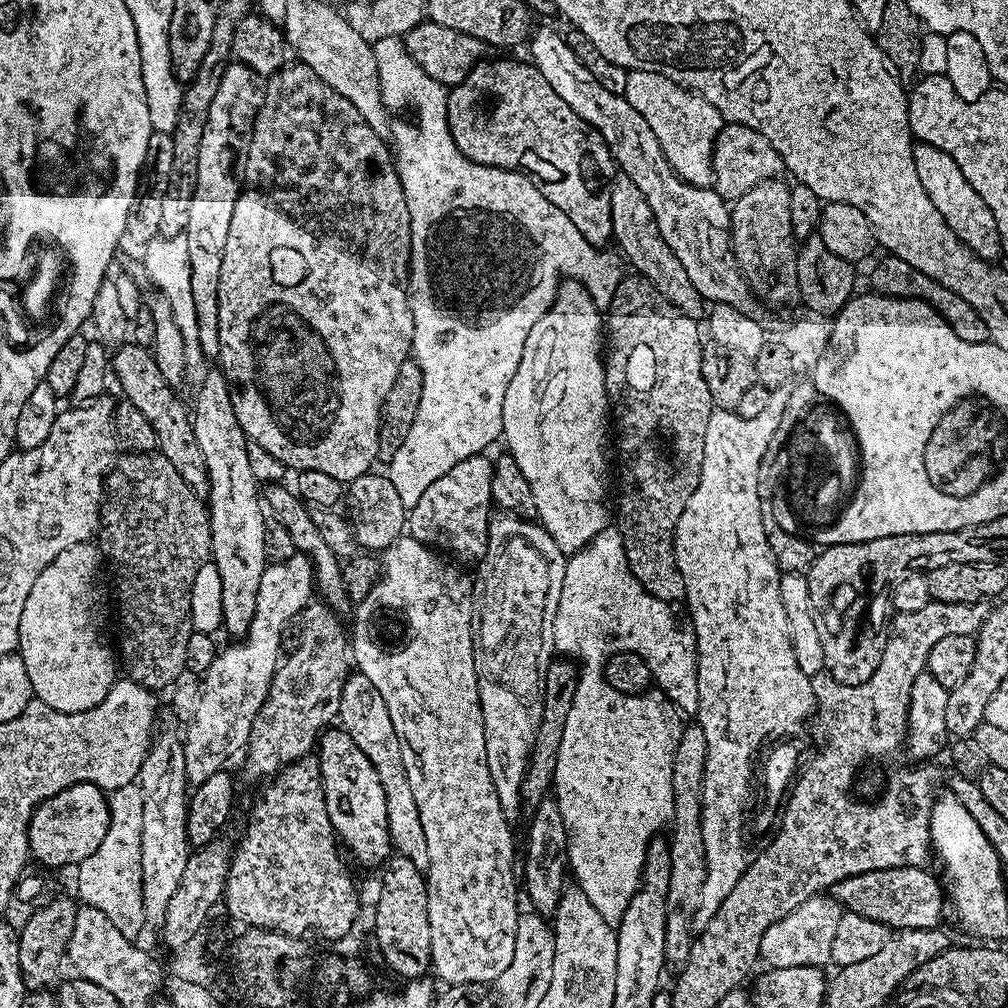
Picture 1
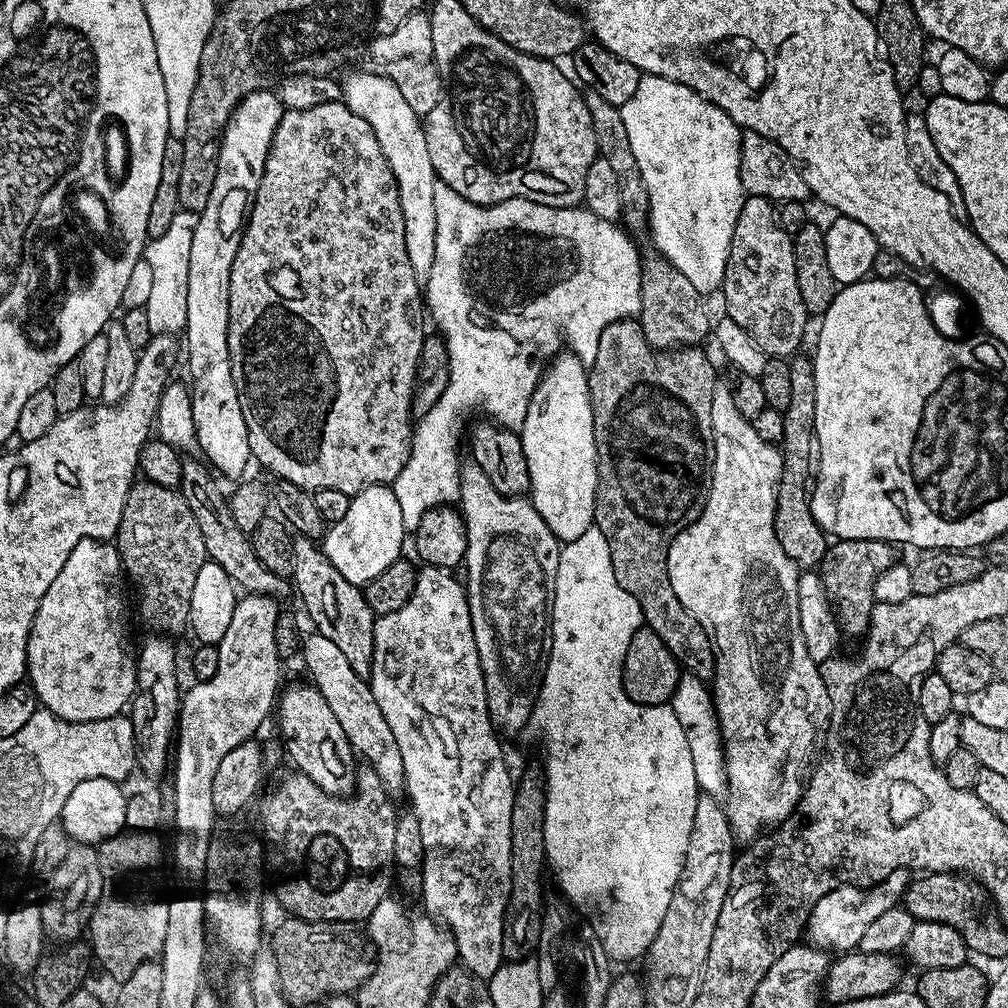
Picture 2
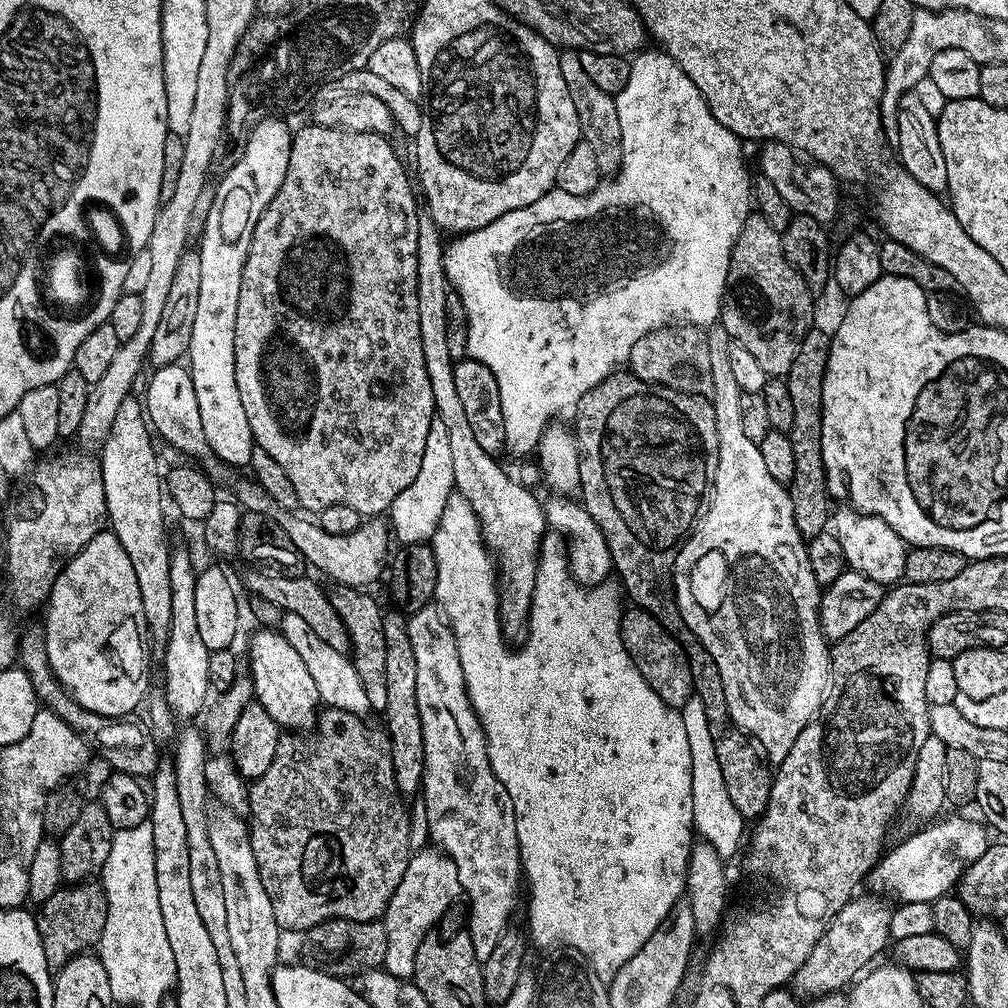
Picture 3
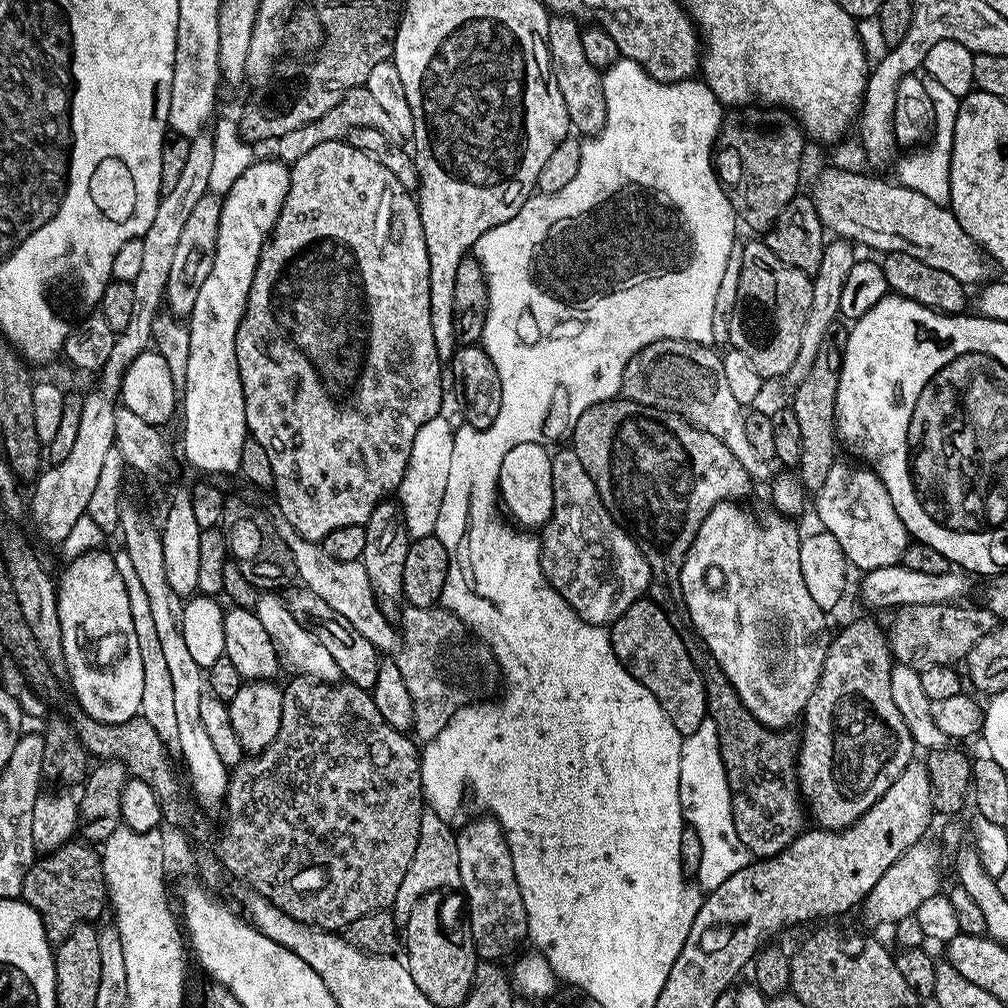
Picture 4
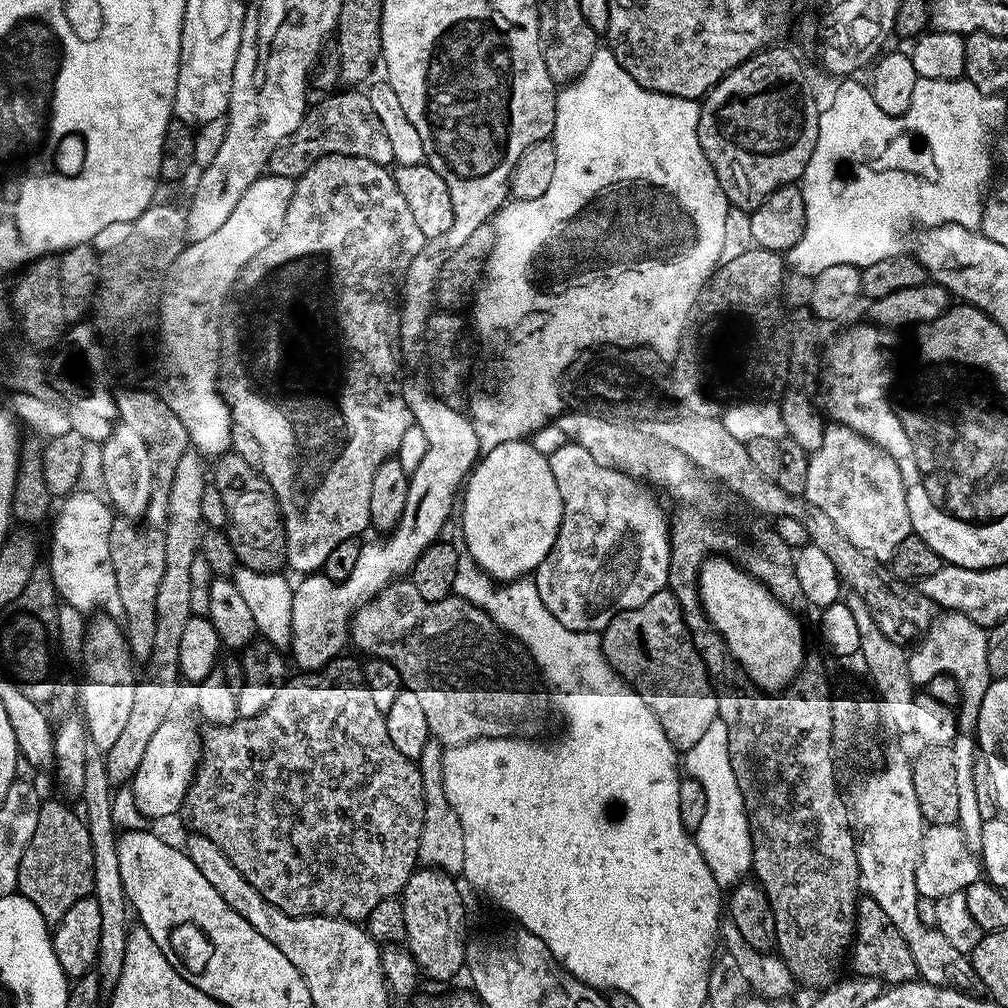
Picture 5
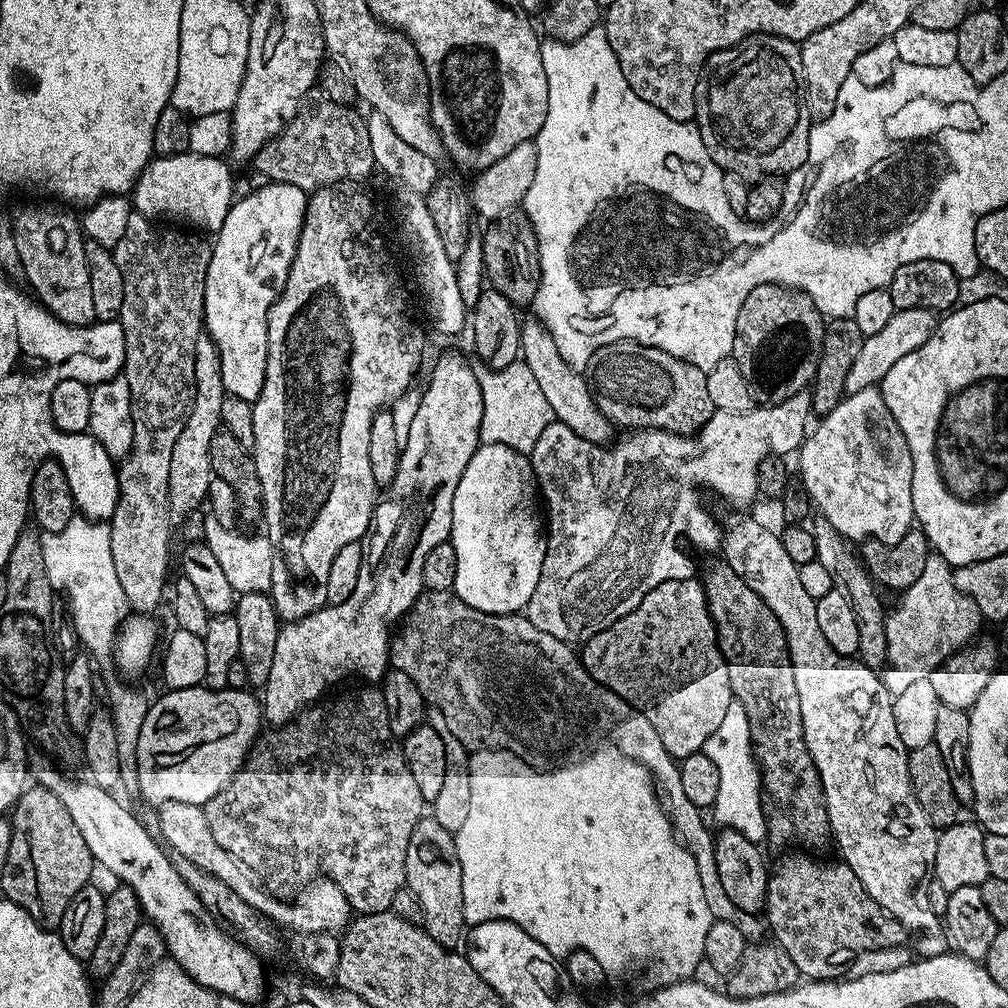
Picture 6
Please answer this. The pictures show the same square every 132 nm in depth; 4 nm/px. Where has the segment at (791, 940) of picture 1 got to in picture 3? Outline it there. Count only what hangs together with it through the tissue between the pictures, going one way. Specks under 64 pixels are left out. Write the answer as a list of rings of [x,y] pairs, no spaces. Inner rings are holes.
[[[964,816],[944,819],[937,819],[921,827],[924,828],[921,832],[906,837],[897,848],[891,847],[872,869],[870,884],[876,888],[885,888],[890,895],[897,896],[895,899],[902,904],[931,904],[939,896],[949,895],[959,885],[966,869],[975,860],[982,858],[990,843],[990,836],[983,823],[975,824]]]

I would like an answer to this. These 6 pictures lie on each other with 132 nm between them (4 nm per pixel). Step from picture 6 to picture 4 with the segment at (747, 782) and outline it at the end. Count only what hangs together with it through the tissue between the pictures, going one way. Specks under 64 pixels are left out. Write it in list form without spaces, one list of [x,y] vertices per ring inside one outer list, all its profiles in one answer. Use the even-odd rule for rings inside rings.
[[[705,718],[702,726],[698,726],[698,730],[694,730],[694,734],[683,737],[683,741],[679,802],[682,806],[685,823],[698,834],[698,840],[702,845],[702,860],[699,862],[699,870],[696,875],[697,885],[703,891],[709,892],[722,886],[731,875],[751,863],[752,855],[748,848],[742,845],[742,840],[738,837],[738,830],[734,827],[735,793],[732,789],[731,777],[726,774],[720,757],[718,730],[714,722]]]

